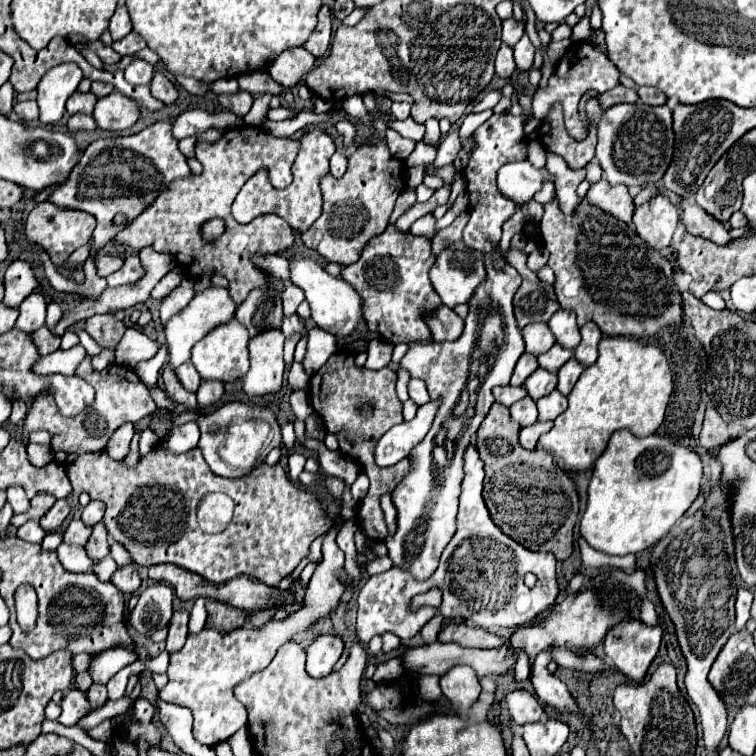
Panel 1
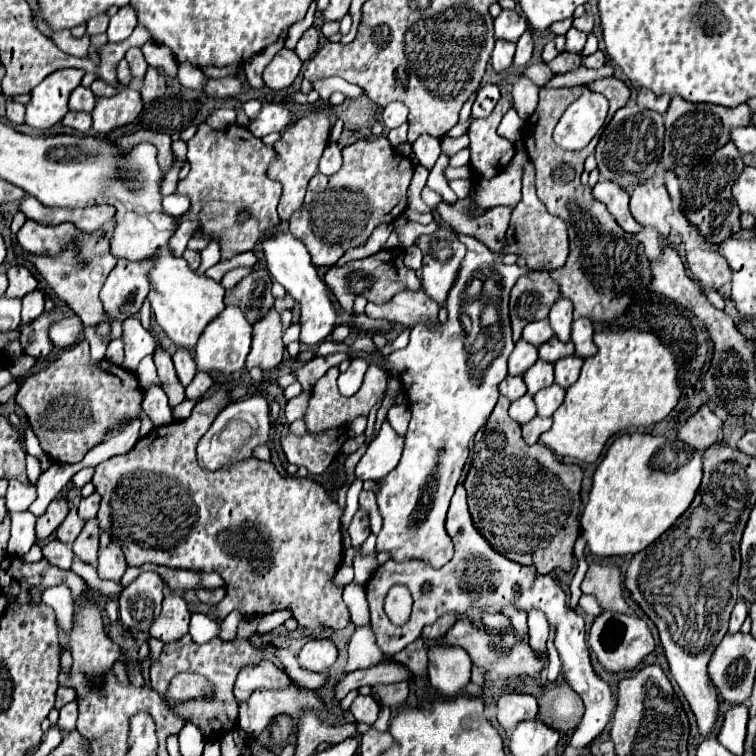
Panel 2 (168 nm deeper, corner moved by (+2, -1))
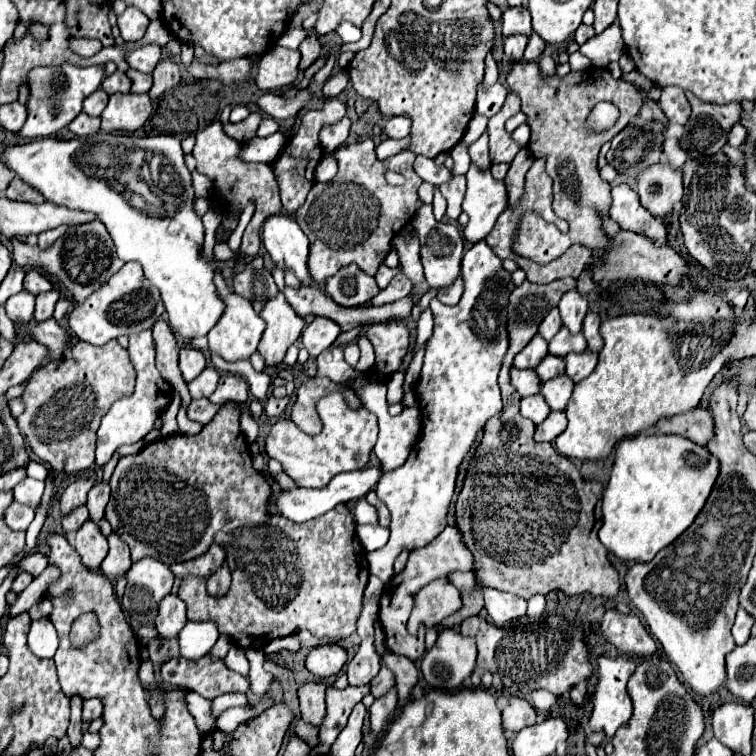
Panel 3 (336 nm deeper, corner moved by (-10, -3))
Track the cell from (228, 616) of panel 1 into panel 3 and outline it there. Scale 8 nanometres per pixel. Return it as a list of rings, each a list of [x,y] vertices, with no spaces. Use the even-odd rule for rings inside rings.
[[[224,561],[222,567],[208,577],[208,593],[210,595],[224,595],[224,591],[228,587],[230,587],[230,571],[228,571],[228,565]]]

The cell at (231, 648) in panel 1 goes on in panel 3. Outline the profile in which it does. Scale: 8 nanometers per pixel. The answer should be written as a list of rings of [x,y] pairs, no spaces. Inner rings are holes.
[[[210,655],[198,661],[186,661],[180,657],[164,663],[162,681],[196,691],[206,699],[214,699],[216,695],[230,693],[230,691],[246,693],[250,685],[246,677],[226,669],[222,661],[212,661]]]

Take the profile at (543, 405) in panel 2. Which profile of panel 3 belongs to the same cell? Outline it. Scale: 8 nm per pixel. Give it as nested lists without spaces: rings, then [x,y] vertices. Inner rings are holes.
[[[560,375],[548,383],[542,383],[542,395],[546,399],[546,403],[550,405],[552,411],[564,411],[566,403],[572,395],[572,379],[568,379],[568,375]]]

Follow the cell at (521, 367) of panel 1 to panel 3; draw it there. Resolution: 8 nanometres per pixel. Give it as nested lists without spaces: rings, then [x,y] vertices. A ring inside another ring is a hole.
[[[534,335],[532,341],[514,357],[514,367],[518,369],[534,369],[548,355],[548,343],[544,337]]]

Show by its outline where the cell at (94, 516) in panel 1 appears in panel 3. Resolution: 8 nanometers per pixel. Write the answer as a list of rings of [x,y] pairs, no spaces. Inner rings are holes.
[[[100,481],[100,483],[96,483],[90,489],[86,505],[90,509],[90,519],[94,523],[98,523],[104,517],[104,507],[106,507],[108,499],[110,499],[110,485],[108,485],[108,481]]]

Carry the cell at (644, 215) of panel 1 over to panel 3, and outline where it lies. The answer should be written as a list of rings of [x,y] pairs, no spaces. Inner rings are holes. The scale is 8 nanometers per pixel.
[[[660,161],[644,173],[638,181],[640,203],[656,217],[666,217],[674,203],[682,199],[682,171],[676,171],[668,161]]]

